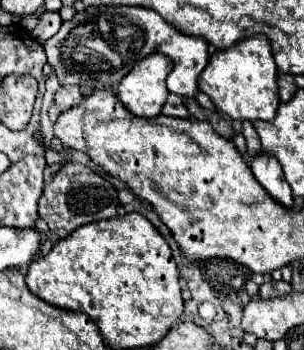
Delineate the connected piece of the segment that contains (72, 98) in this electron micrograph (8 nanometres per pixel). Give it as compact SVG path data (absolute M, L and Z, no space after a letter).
M76 85L60 87L60 89L56 91L56 95L54 95L54 103L52 103L52 107L48 109L48 117L50 117L50 121L54 123L62 111L70 109L72 105L82 103L82 99L84 99L84 95L82 95L82 91L80 91Z

